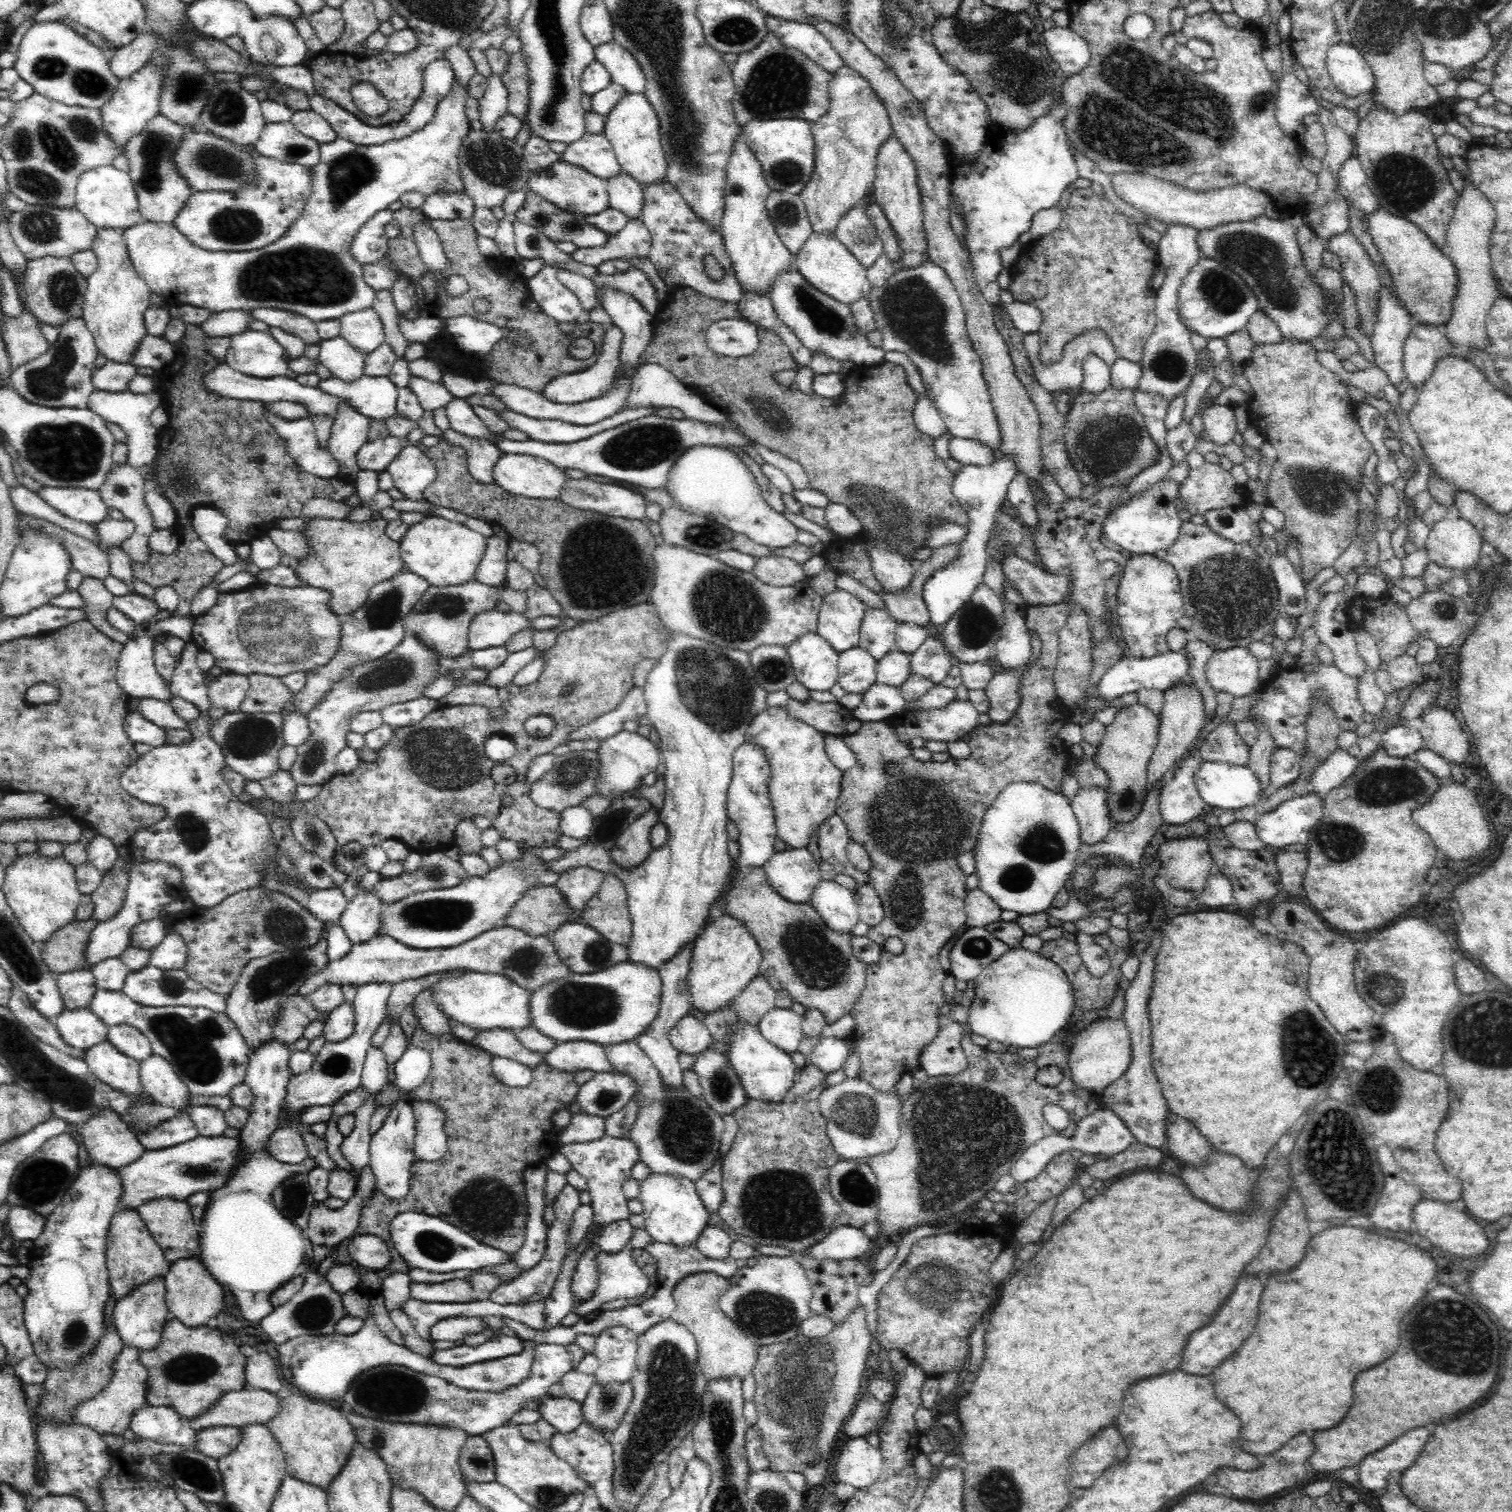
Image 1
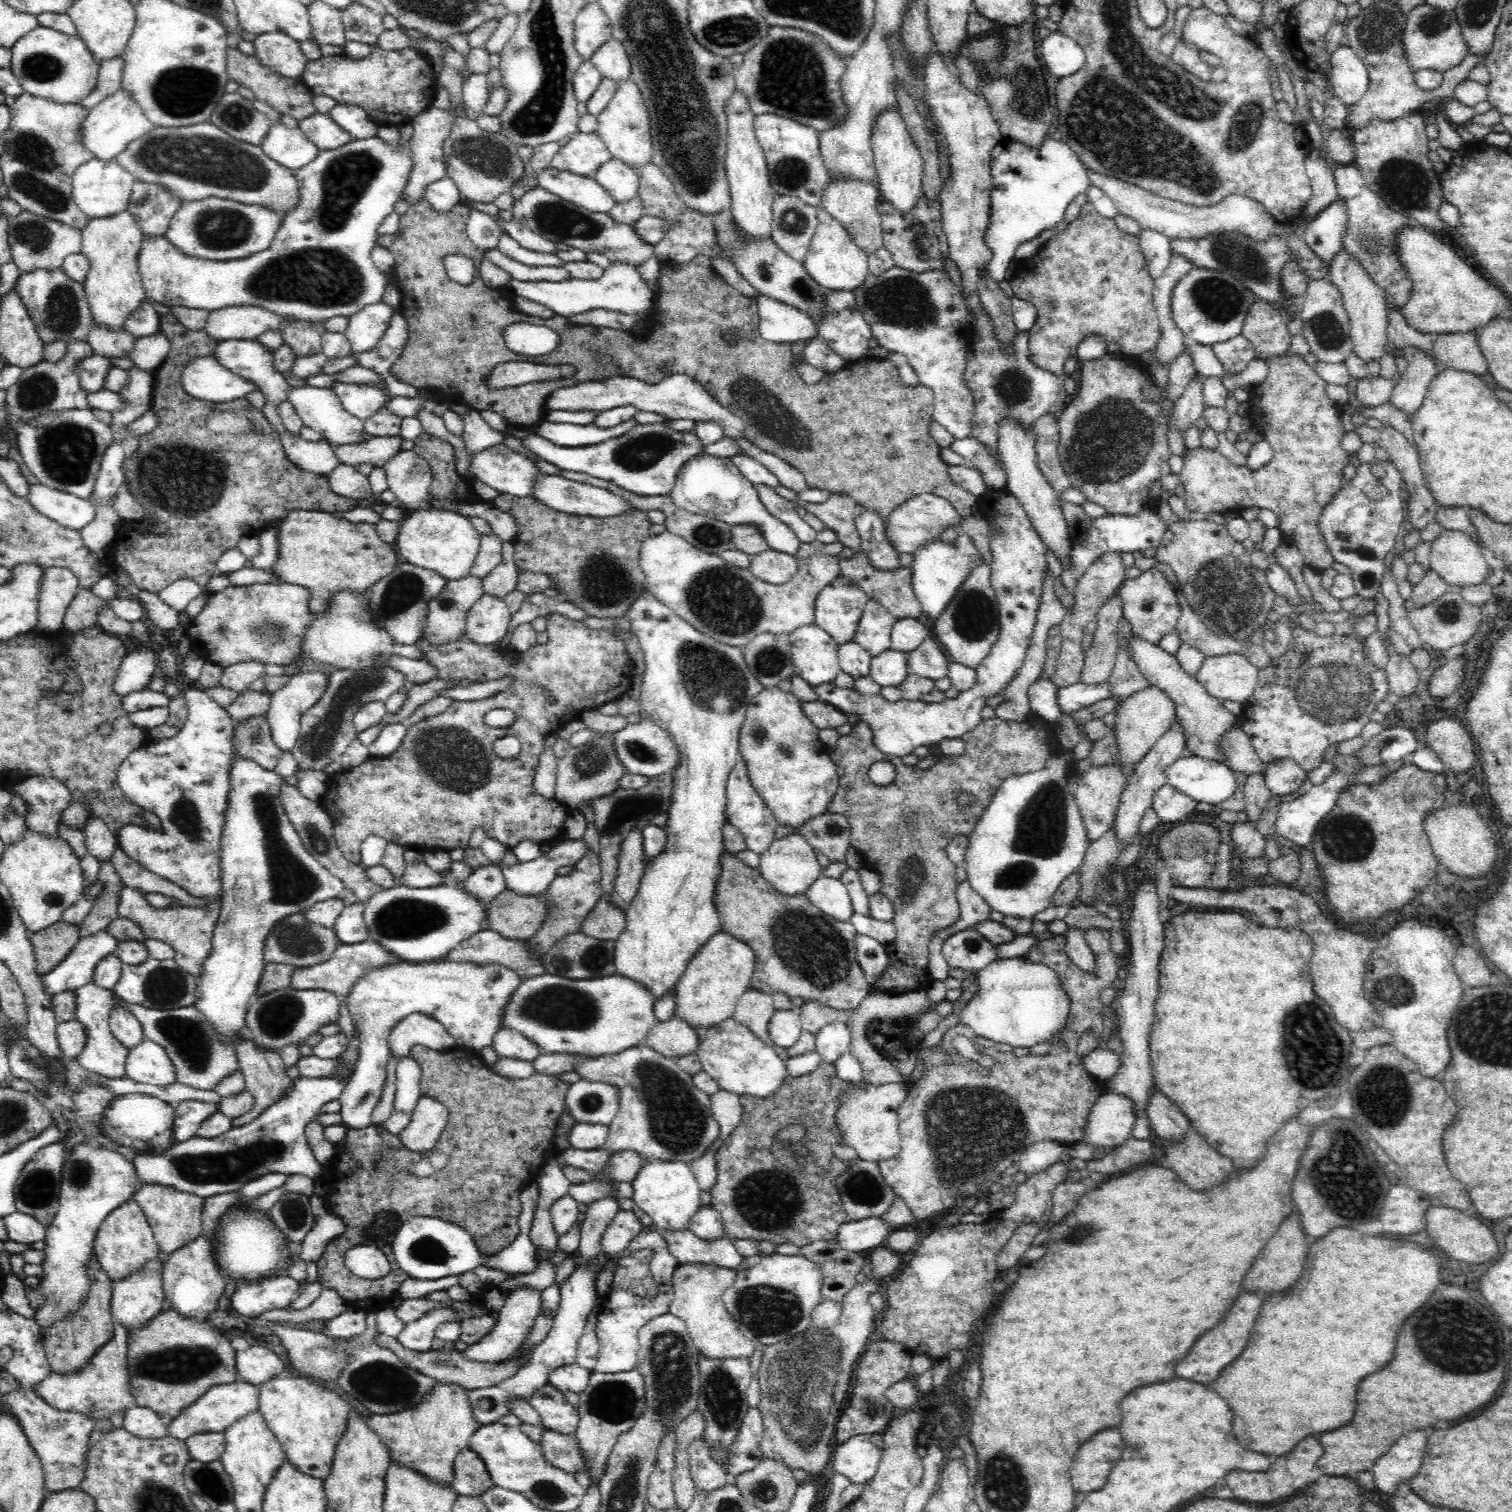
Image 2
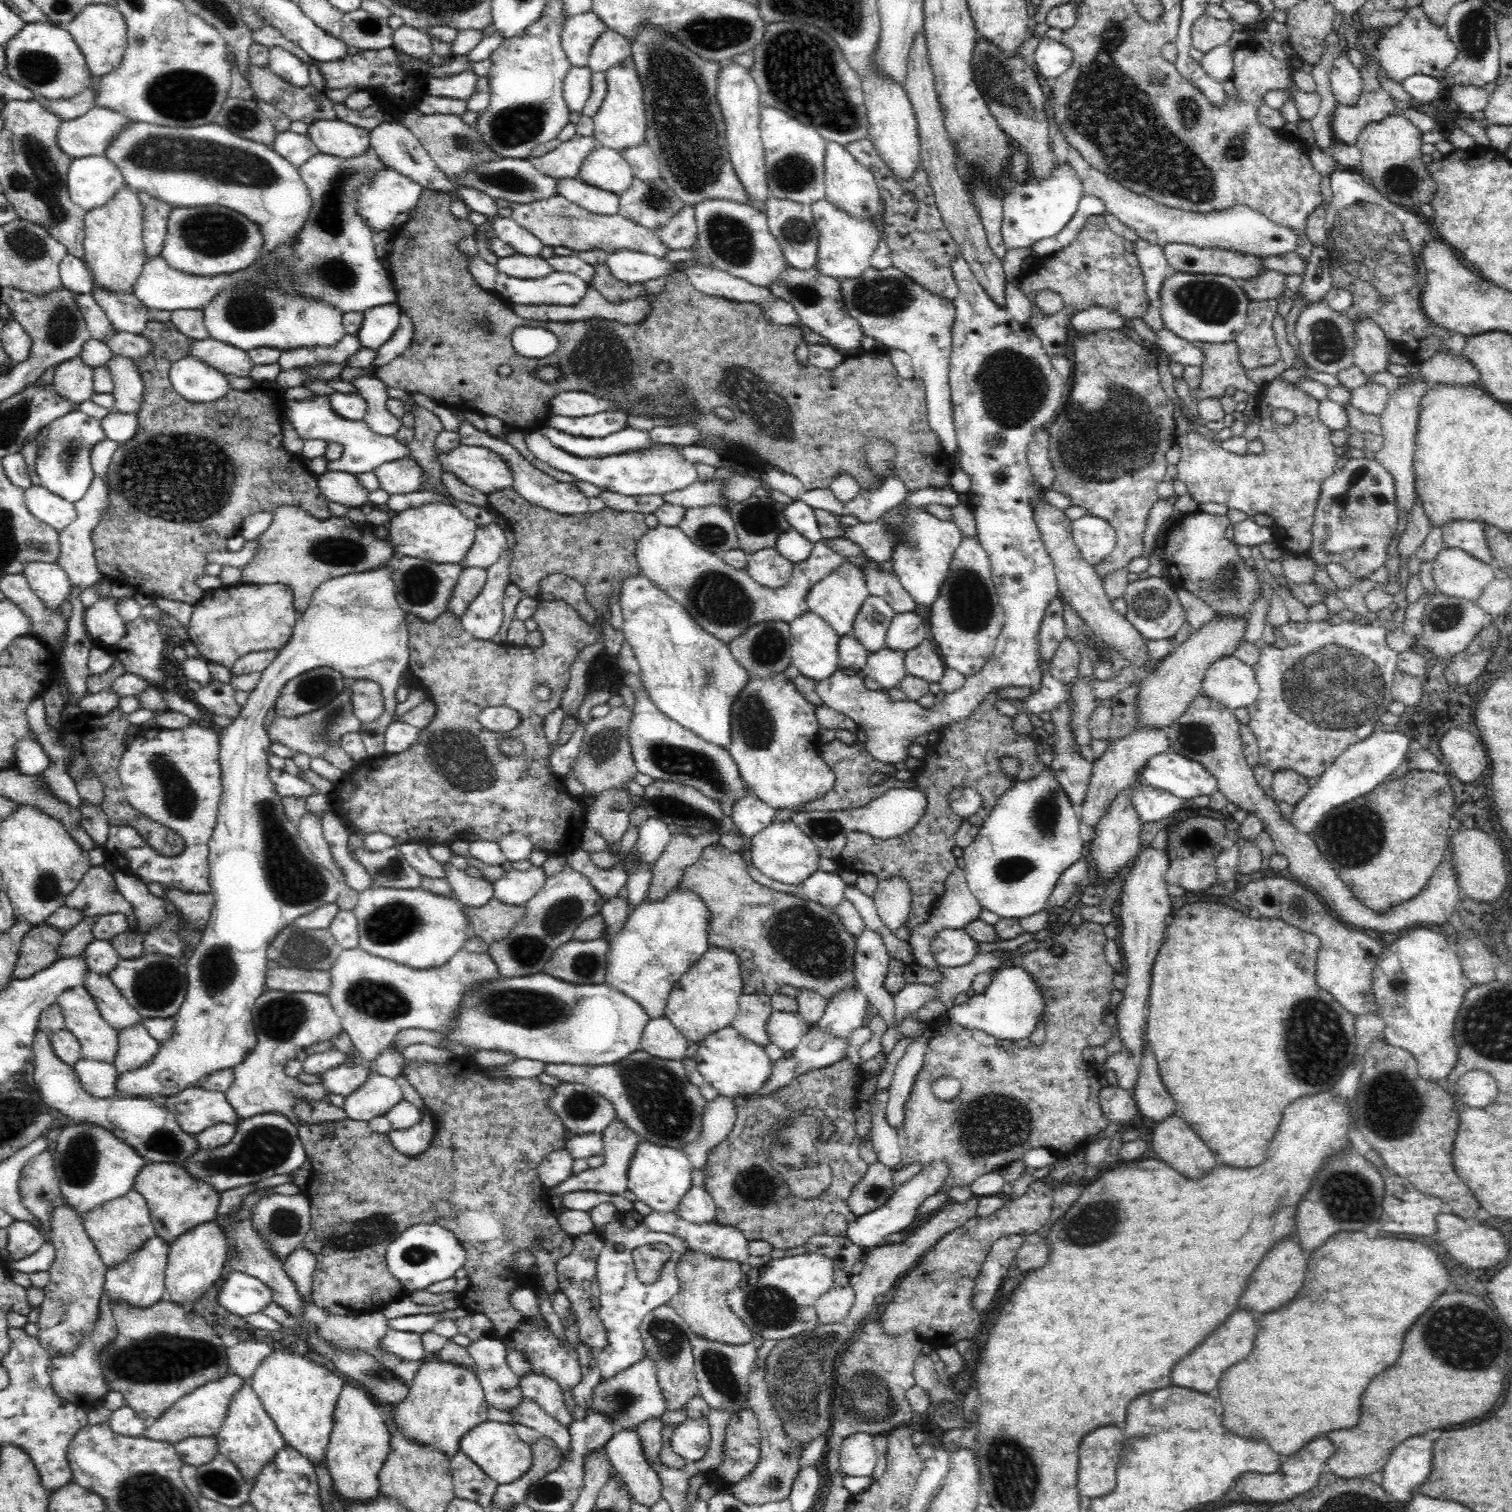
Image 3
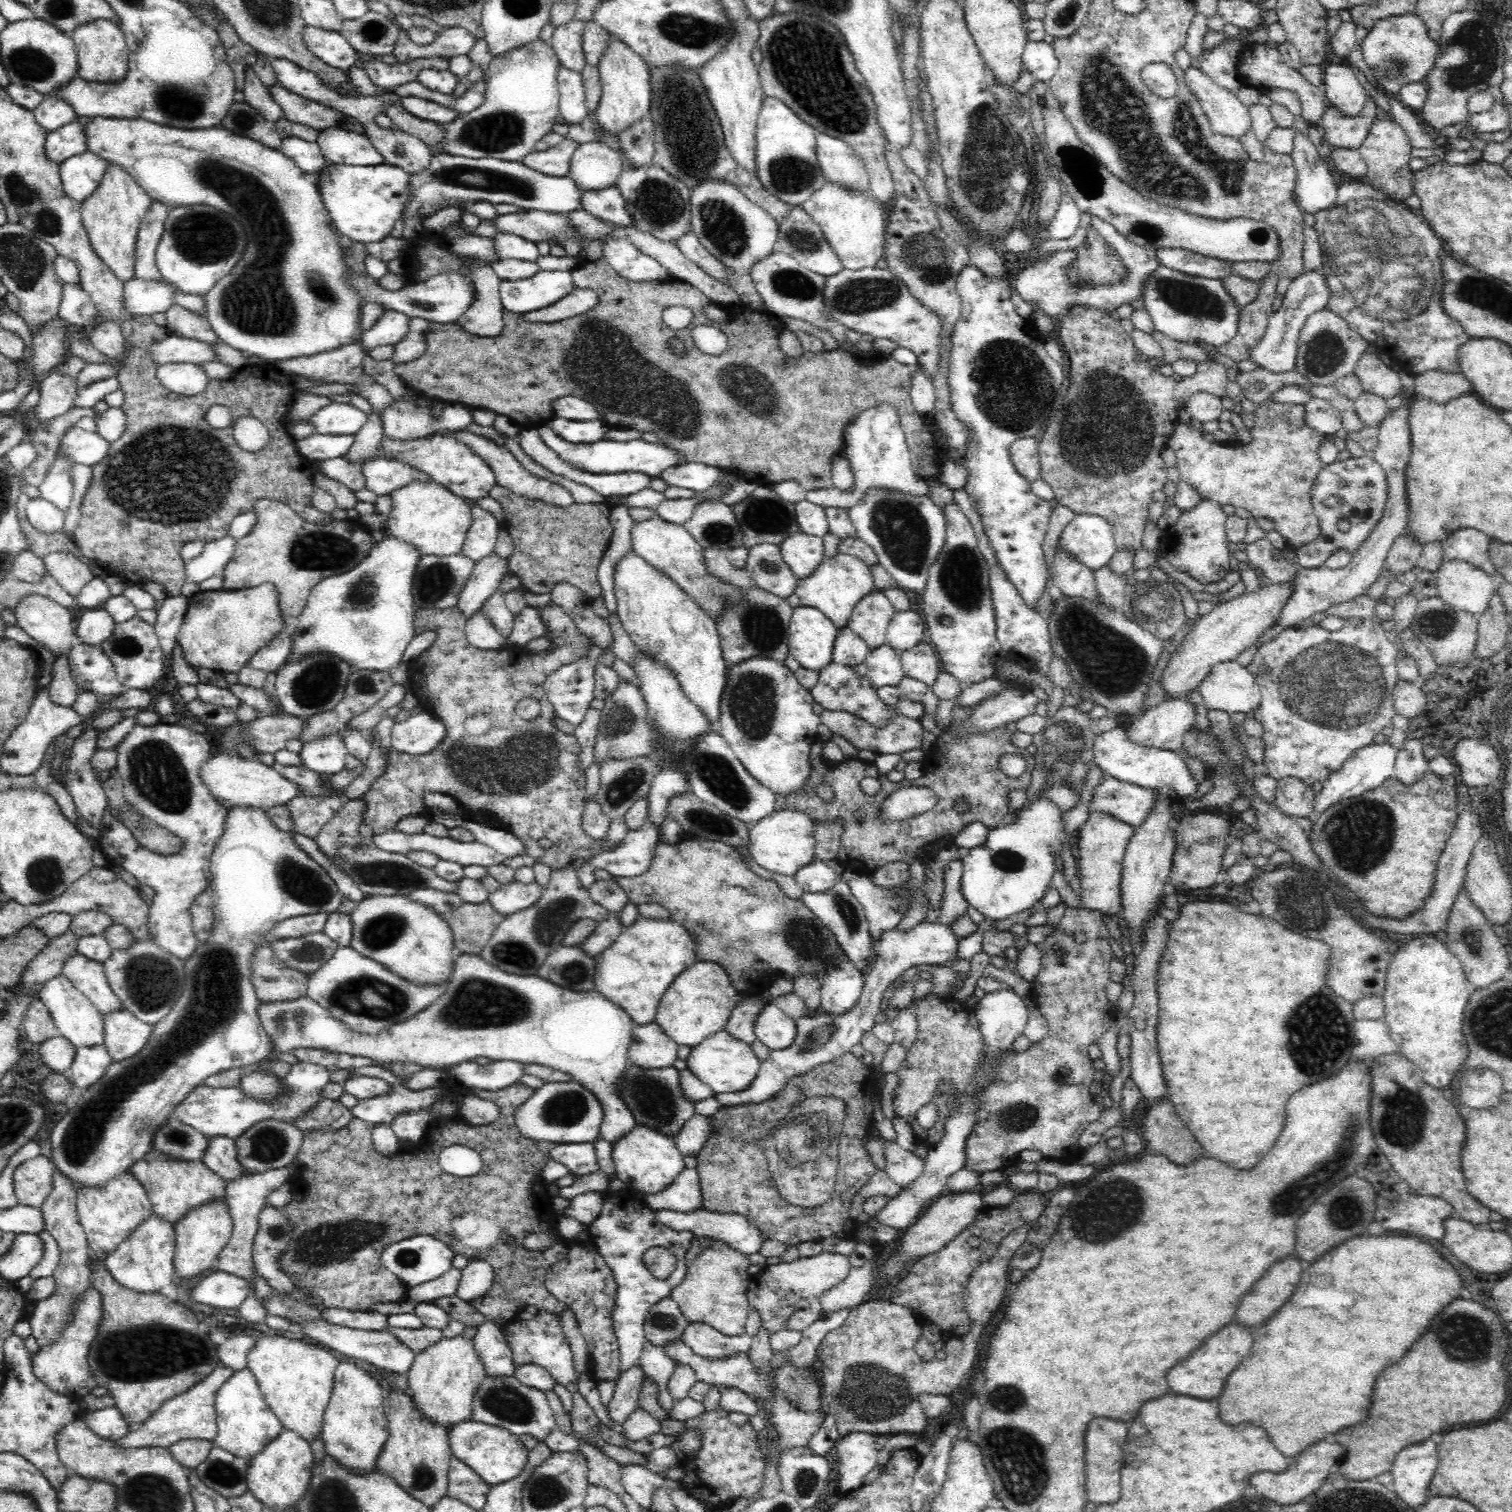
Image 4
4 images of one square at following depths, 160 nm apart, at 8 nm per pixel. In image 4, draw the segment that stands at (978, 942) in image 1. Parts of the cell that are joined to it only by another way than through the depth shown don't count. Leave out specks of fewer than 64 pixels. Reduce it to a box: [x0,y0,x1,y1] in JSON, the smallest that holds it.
[715,924,960,1107]

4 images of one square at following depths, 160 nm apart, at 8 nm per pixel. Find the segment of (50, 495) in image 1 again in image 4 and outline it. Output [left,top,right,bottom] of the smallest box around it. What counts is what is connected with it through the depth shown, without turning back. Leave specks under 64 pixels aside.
[25,495,65,534]

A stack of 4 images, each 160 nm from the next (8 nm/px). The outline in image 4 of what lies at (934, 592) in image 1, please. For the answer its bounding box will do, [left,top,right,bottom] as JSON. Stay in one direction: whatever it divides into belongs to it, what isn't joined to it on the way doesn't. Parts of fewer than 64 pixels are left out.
[847,487,947,594]

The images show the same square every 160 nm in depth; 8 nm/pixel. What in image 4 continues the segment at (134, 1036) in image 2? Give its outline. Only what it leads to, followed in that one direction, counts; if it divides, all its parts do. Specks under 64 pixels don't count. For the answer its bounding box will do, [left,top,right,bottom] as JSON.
[63,952,123,1015]

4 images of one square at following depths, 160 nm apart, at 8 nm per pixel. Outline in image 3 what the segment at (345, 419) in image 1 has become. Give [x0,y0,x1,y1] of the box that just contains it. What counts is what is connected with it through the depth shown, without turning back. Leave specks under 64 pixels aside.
[317,471,369,508]

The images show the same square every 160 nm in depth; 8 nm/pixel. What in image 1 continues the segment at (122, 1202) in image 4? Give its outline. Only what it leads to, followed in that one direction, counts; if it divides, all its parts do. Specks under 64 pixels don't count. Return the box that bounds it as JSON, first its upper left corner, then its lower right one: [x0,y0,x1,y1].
[106,1208,171,1302]

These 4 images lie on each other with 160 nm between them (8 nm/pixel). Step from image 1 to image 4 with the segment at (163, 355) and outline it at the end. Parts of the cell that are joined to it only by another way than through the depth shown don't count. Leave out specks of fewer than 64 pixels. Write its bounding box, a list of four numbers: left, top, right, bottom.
[58,284,100,329]

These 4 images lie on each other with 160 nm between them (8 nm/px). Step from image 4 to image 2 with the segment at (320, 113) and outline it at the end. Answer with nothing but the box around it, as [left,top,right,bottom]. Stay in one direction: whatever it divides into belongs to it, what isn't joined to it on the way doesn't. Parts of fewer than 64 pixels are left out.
[226,48,316,121]

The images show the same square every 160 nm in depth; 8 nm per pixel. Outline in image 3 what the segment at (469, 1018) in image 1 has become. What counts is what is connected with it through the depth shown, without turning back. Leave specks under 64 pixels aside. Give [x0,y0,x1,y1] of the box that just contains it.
[326,946,502,1122]

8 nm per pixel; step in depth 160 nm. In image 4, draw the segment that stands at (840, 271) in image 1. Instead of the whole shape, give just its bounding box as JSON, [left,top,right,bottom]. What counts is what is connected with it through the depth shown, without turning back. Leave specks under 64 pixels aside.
[801,181,887,270]

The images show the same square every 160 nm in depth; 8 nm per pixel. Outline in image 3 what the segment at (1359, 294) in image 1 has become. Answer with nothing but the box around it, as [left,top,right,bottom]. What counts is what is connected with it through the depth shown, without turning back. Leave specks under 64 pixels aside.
[1352,319,1392,376]

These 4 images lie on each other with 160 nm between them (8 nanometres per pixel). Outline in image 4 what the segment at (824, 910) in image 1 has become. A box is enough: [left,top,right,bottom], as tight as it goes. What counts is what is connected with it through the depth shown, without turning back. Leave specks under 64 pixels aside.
[794,858,839,894]

